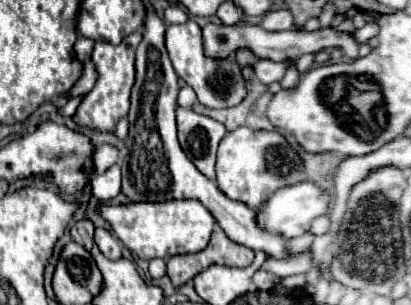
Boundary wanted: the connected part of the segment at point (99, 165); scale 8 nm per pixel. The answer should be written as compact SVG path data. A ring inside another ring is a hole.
M97 145L95 155L91 155L91 163L95 163L95 173L105 173L117 161L117 149L111 145Z

